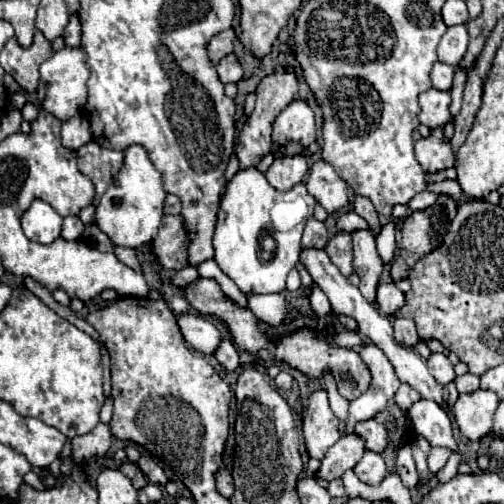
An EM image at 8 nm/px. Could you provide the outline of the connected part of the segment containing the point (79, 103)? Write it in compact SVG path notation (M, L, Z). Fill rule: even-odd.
M63 48L55 52L49 60L41 64L41 80L37 88L39 104L47 108L49 114L57 116L63 122L77 116L87 102L87 88L85 88L87 78L89 78L89 68L85 66L85 52L81 48ZM45 100L47 100L47 106L45 106Z

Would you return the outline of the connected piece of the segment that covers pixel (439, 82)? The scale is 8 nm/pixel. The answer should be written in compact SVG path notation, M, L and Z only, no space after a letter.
M441 62L433 64L433 70L431 70L431 84L433 84L433 88L437 88L437 90L451 90L453 74L455 74L453 66L441 64Z

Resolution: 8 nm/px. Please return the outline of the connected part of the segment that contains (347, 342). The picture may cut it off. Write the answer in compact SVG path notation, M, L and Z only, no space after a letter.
M353 330L353 332L341 332L341 334L337 334L335 338L333 338L333 344L337 344L337 346L345 346L345 348L353 348L353 346L357 346L357 344L363 344L363 336L357 332L357 330Z

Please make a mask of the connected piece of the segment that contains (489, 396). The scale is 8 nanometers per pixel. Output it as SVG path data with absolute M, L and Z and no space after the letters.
M475 390L461 394L455 402L455 422L463 436L469 440L481 440L491 434L493 416L499 406L499 398L491 390Z

